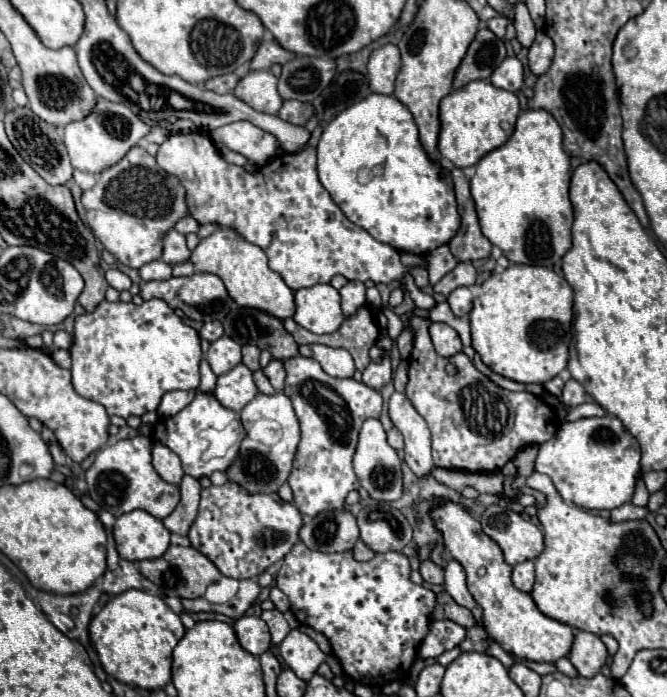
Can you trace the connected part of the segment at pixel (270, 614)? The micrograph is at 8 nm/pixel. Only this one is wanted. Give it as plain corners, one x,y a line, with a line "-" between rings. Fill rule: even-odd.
272,609
272,611
264,611
264,613
262,613
262,619
266,621
266,625
268,625
268,629
270,629
272,645
278,647
278,645
284,641
284,637
290,633
290,627
288,627
284,615
282,615
278,609

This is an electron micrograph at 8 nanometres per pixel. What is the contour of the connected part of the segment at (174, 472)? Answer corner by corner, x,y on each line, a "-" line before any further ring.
154,443
154,447
152,447
152,465
166,483
180,485
180,481
184,477
184,471
182,471
178,455
172,453
168,447
164,447
160,443

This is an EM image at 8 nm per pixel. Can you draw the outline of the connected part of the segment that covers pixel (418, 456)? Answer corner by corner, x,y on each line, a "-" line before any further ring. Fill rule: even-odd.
404,393
390,397
390,419
404,435
404,459
416,475
426,475
434,467
430,455
430,431

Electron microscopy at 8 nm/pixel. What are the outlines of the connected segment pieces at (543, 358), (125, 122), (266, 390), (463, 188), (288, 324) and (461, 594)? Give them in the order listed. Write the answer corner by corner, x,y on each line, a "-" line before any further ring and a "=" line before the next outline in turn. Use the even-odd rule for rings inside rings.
510,265
508,269
504,269
502,273
492,273
480,287
480,295
474,299
474,305
472,305
472,311
470,311
470,329
472,329
472,347
474,351
480,355
482,363
488,365
494,373
506,377
506,379
512,379
512,381
518,381
518,383
546,383
548,379
556,377
562,369
566,369
566,363
568,363
568,343
572,339
572,287
566,283
564,277
556,275
552,269
546,269
546,267
536,267
536,265
=
100,99
98,107
94,107
94,111
86,119
66,125
62,131
64,145
68,149
74,169
100,175
104,169
116,165
132,147
136,147
152,131
152,125
144,123
128,107
122,107
122,103
110,103
106,99
=
256,371
256,373
254,373
254,383
256,383
258,391
264,393
264,395
274,395
274,393
276,393
276,389
268,383
268,379
262,375
262,371
=
452,169
452,181
458,201
458,213
460,213
460,229
450,239
450,251
458,261
474,261
490,255
490,241
482,235
478,217
474,211
474,201
470,195
470,181
462,173
462,169
=
360,307
356,315
346,319
338,331
330,335
316,335
310,333
302,327
298,327
292,319
284,321
284,329
294,337
298,345
302,343
322,343
328,347
342,347
352,353
356,369
364,371
366,365
370,363
368,349
376,343
378,339
378,327
374,323
374,315
368,307
=
452,559
446,565
446,585
444,585
444,589
452,595
452,599
458,605
470,609
474,619
476,619
476,625
482,627
482,609
478,607
478,603
472,599
472,595
466,589
466,573
464,573
462,565
452,561

